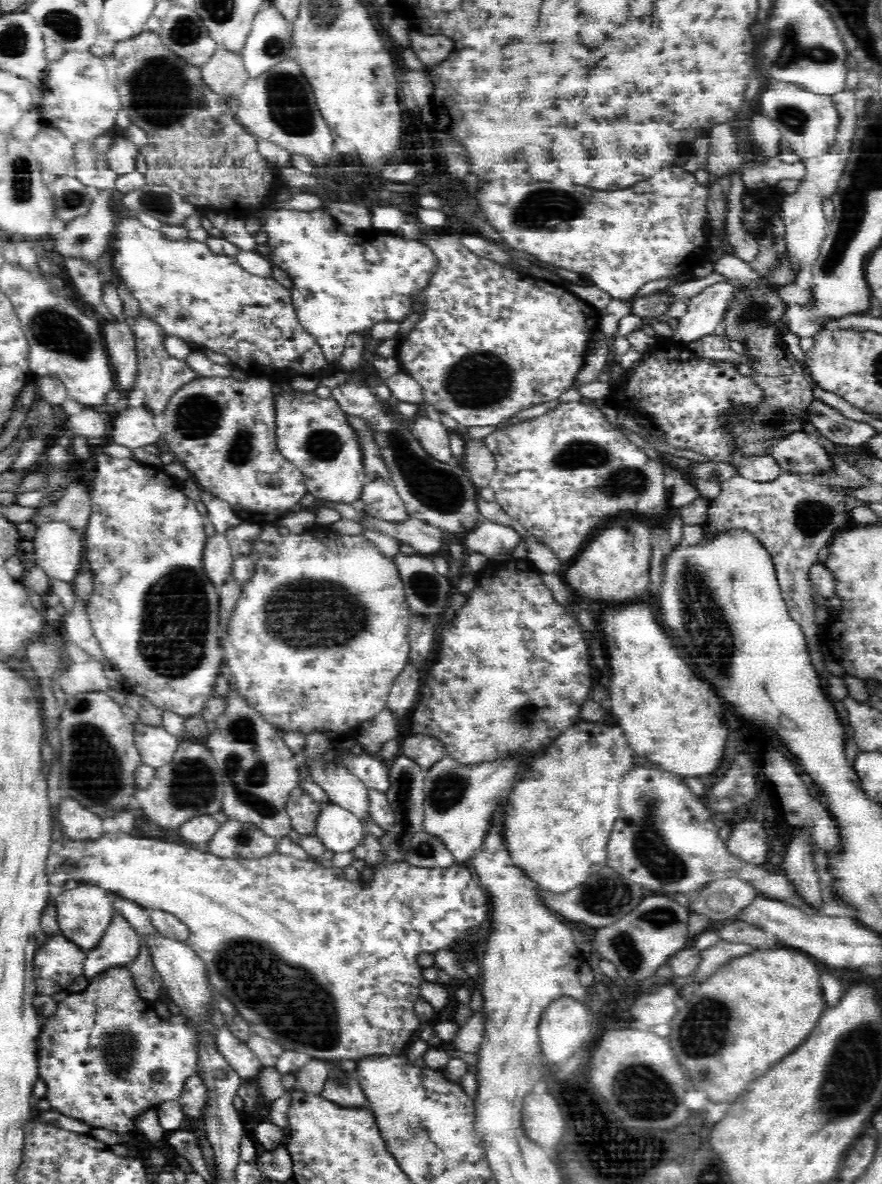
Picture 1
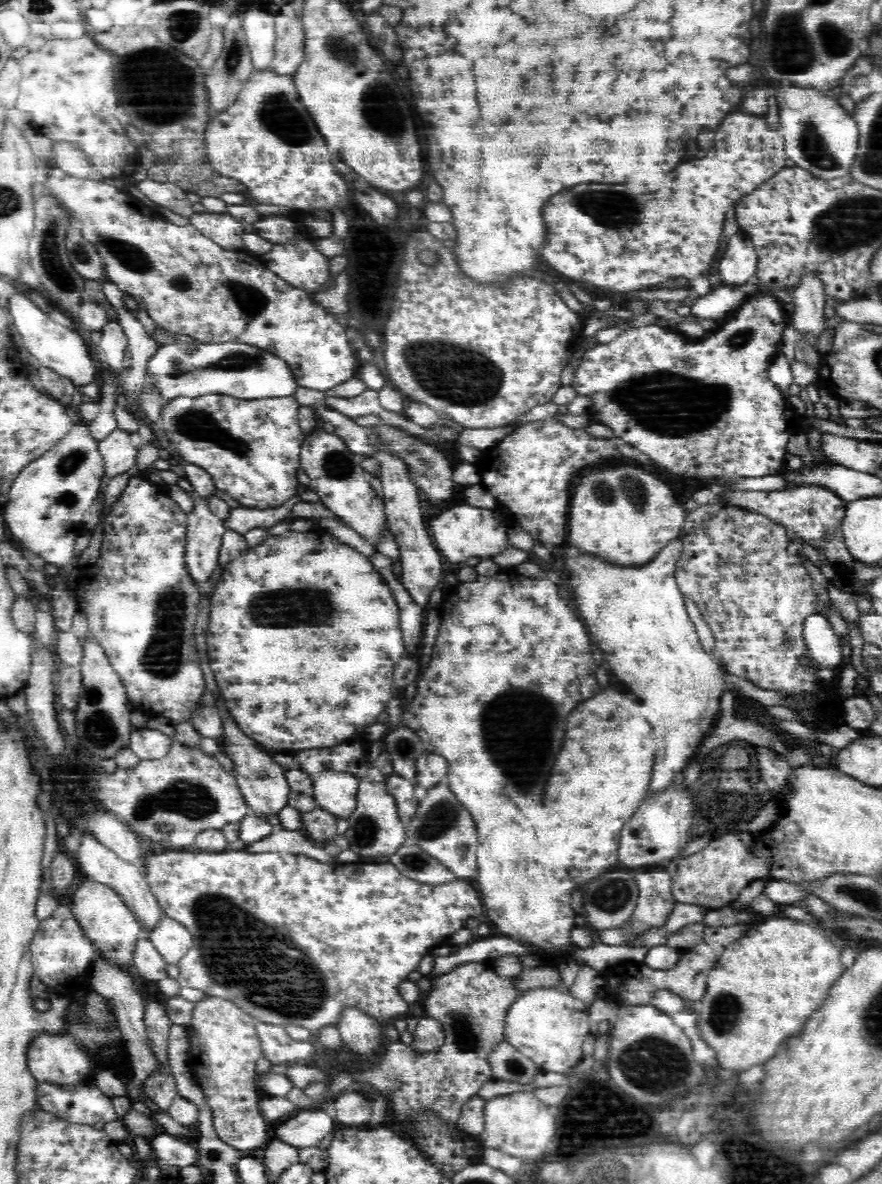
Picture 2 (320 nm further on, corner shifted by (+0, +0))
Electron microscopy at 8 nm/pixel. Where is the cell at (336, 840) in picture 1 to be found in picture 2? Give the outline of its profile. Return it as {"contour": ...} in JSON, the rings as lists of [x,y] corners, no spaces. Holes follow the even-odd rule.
{"contour":[[[334,771],[318,773],[314,780],[312,798],[315,800],[316,807],[334,816],[337,821],[350,819],[357,806],[359,780],[348,773]]]}

